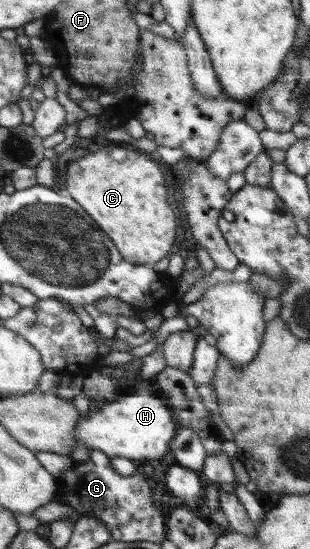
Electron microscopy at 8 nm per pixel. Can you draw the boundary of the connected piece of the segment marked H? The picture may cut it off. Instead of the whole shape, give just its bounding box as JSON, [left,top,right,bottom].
[73,387,177,461]

